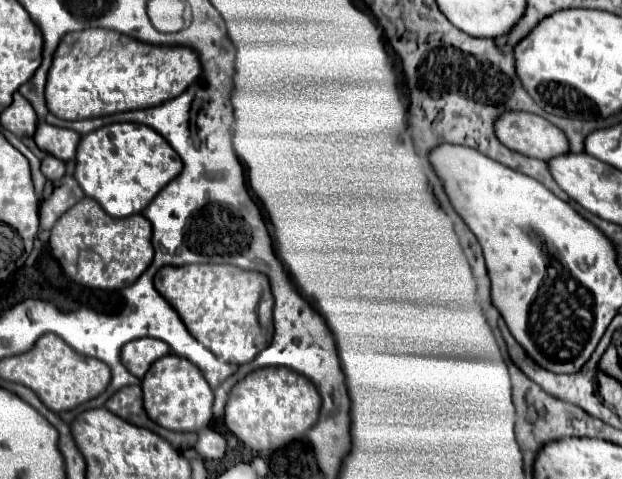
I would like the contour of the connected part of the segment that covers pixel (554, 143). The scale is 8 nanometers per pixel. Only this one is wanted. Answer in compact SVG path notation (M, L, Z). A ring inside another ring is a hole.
M504 112L496 120L496 136L510 150L544 162L570 152L566 134L530 112Z

